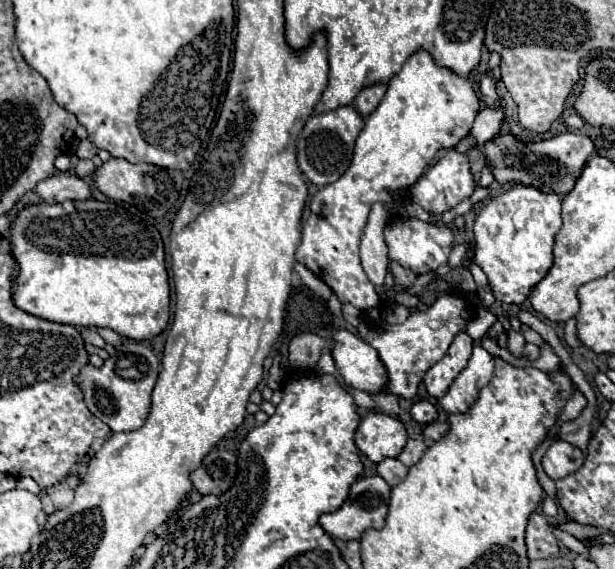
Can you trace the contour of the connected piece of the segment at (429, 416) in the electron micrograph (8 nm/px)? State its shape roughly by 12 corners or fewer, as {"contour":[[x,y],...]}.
{"contour":[[416,402],[410,414],[418,424],[428,426],[438,418],[436,406]]}

